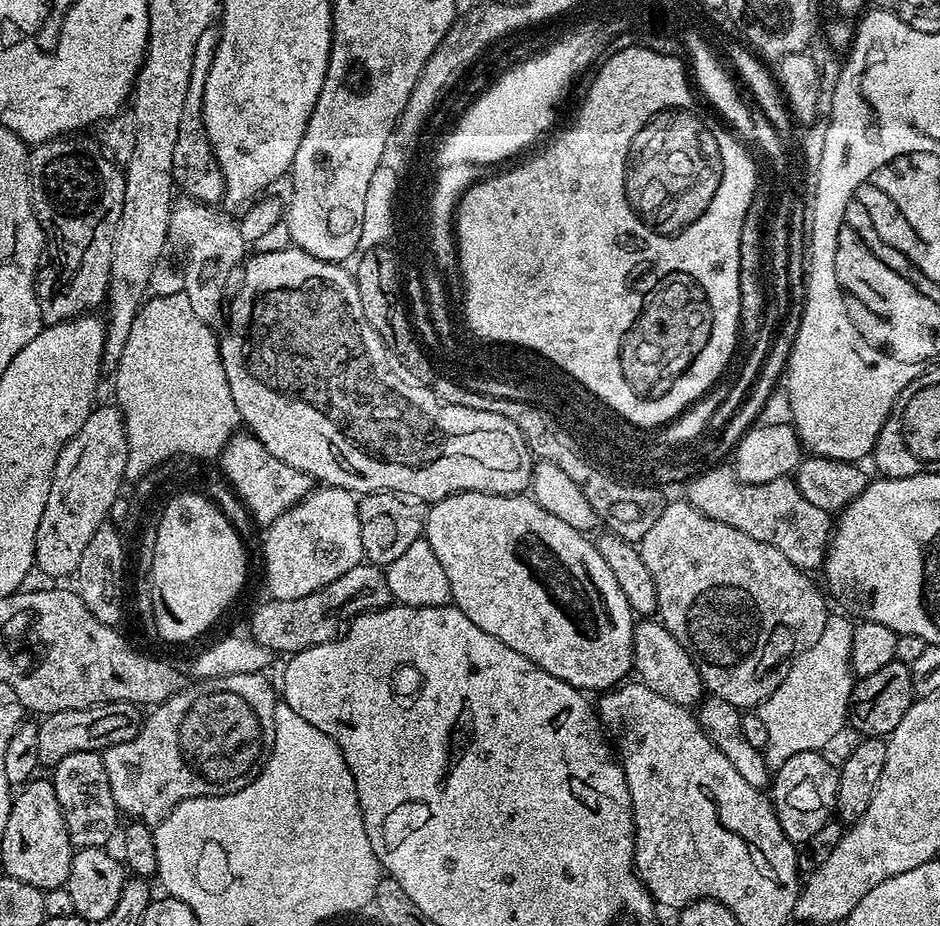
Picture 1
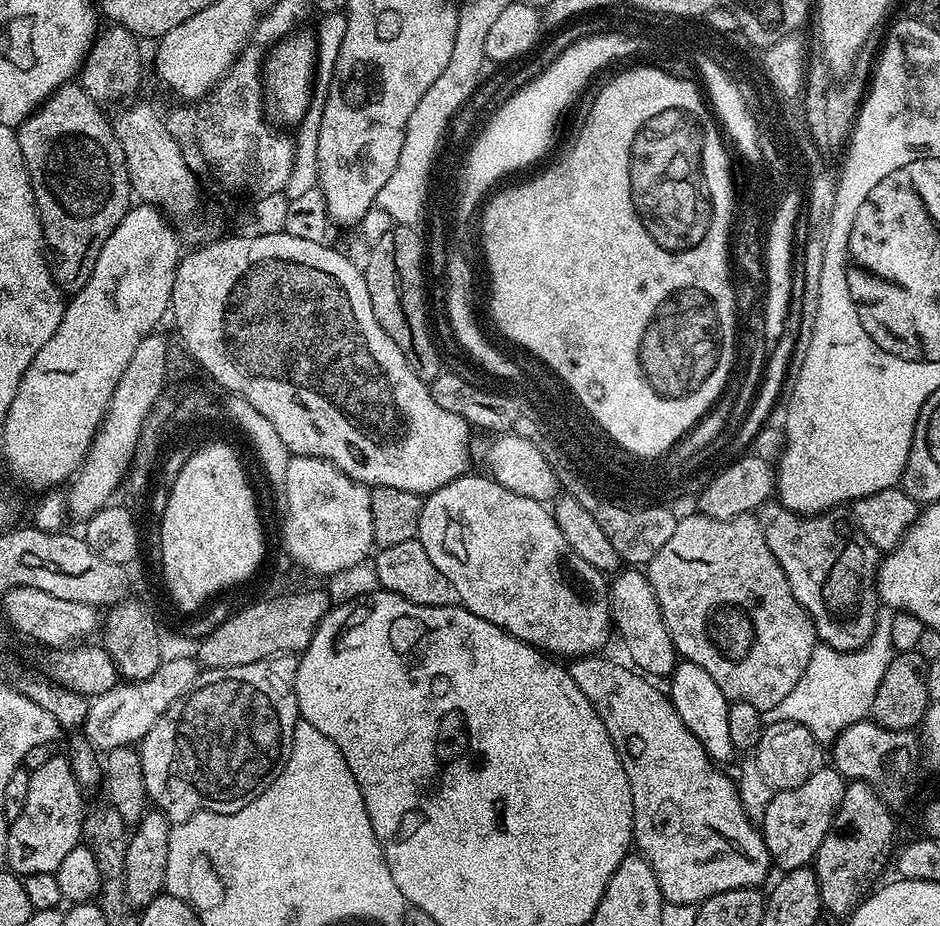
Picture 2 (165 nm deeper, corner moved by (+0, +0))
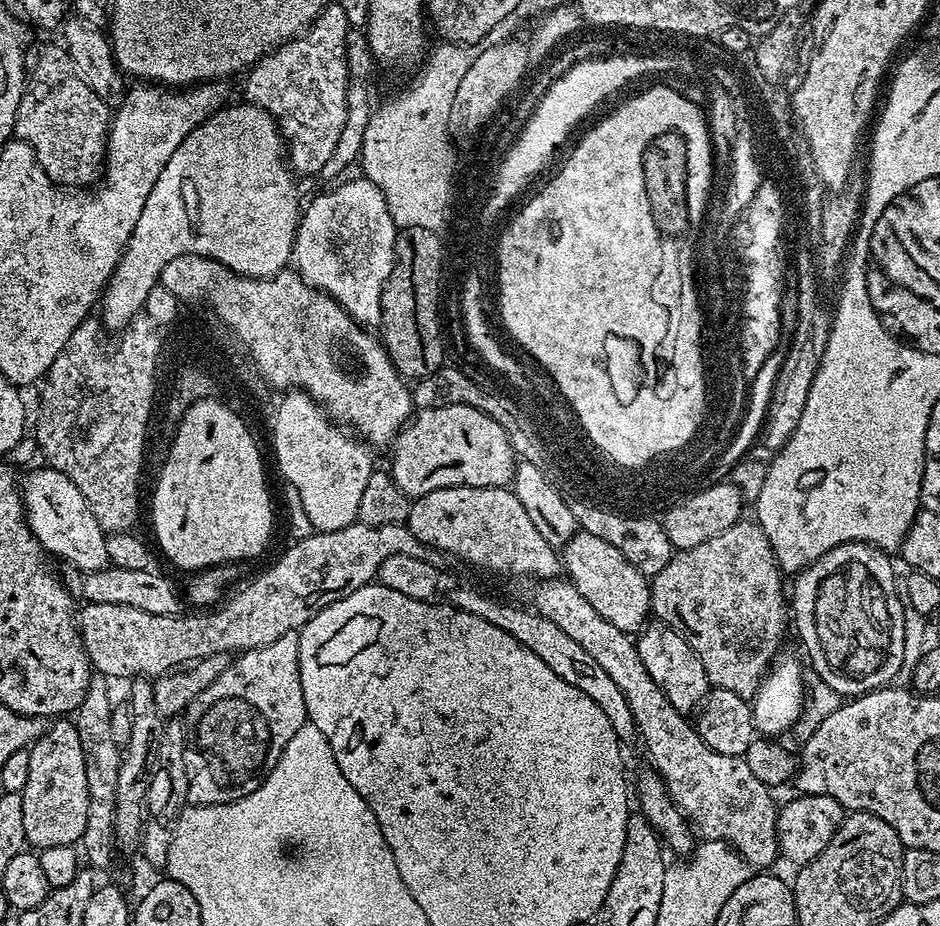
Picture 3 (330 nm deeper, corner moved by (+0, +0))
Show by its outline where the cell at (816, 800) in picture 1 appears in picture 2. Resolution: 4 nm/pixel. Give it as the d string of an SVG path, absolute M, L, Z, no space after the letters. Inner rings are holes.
M821 766L802 786L773 791L770 807L762 825L764 841L772 855L772 863L778 869L789 872L795 868L807 868L815 861L818 846L826 838L838 806L842 806L845 779L831 766Z

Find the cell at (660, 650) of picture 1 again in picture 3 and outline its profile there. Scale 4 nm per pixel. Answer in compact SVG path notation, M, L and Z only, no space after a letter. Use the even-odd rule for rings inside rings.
M578 530L562 549L562 568L572 585L606 618L606 622L618 626L618 630L629 634L639 633L649 623L652 610L652 585L649 577L643 576L625 556L610 542L594 534Z

